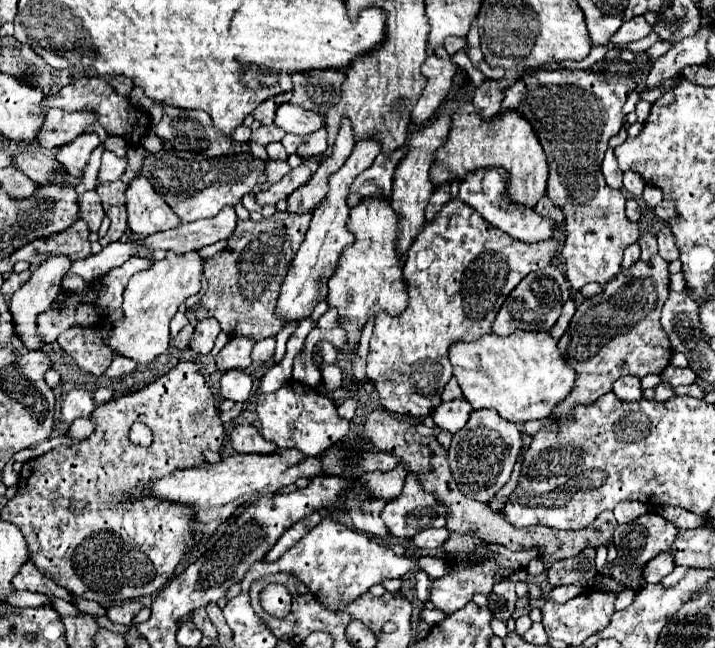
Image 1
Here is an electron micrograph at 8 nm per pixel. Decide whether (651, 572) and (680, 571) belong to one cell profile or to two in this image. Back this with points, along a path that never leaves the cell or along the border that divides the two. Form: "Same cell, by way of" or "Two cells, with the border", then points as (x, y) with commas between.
Two cells, with the border (660, 583), (664, 577), (668, 576), (674, 570), (675, 565)

